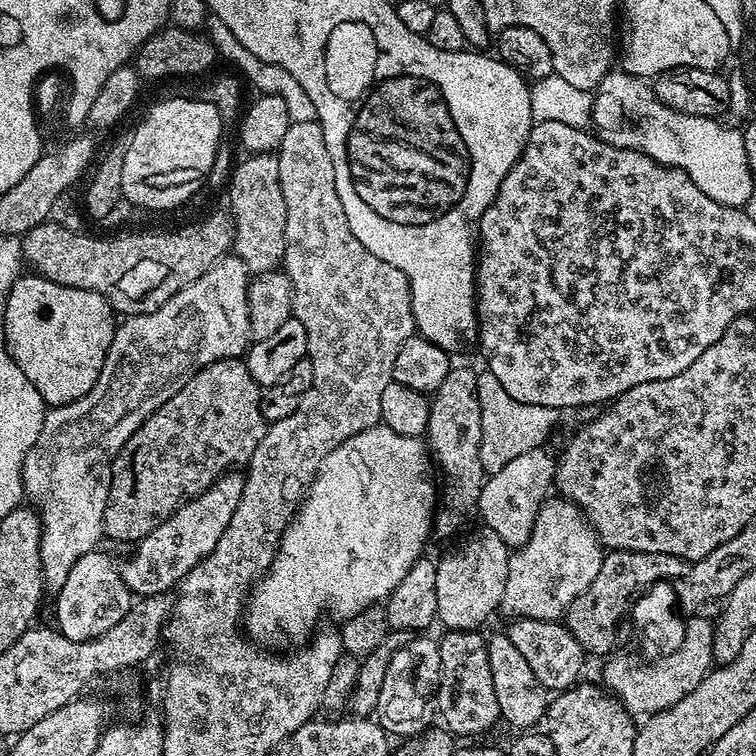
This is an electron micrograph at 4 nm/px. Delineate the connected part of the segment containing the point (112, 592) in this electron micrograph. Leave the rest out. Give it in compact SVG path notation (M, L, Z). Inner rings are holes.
M103 550L87 552L70 566L70 574L62 585L62 590L55 593L55 627L70 642L86 642L106 634L110 626L122 622L134 603L134 593L122 582L117 561L112 561Z

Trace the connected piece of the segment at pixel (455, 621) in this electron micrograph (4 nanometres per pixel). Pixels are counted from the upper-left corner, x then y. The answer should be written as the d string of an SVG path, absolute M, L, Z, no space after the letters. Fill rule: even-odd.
M486 526L477 528L437 561L437 619L449 631L479 629L480 624L499 609L502 594L505 593L511 551L494 530Z

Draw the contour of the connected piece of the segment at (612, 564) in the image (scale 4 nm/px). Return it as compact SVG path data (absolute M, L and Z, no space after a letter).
M634 550L609 551L602 562L602 570L598 570L594 577L594 582L590 582L590 586L586 586L586 590L582 590L582 594L578 594L574 602L570 602L562 617L562 623L570 630L570 634L574 634L574 638L578 638L578 646L582 646L589 657L607 657L615 649L612 647L616 644L620 619L623 616L625 619L634 597L641 591L642 586L660 581L680 580L688 573L689 567L689 561L674 554Z

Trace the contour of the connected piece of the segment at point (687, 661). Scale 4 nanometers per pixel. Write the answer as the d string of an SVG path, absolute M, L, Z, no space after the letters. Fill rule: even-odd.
M692 614L687 617L687 628L682 644L668 656L645 662L643 659L631 660L628 656L612 654L603 661L603 664L605 663L603 687L624 705L627 712L640 718L647 718L655 712L666 710L674 706L674 702L682 702L682 698L686 698L686 694L690 694L690 690L694 690L694 686L698 686L698 682L702 682L702 678L706 678L712 671L714 667L712 647L716 626L711 619L707 620L700 615L704 614Z

